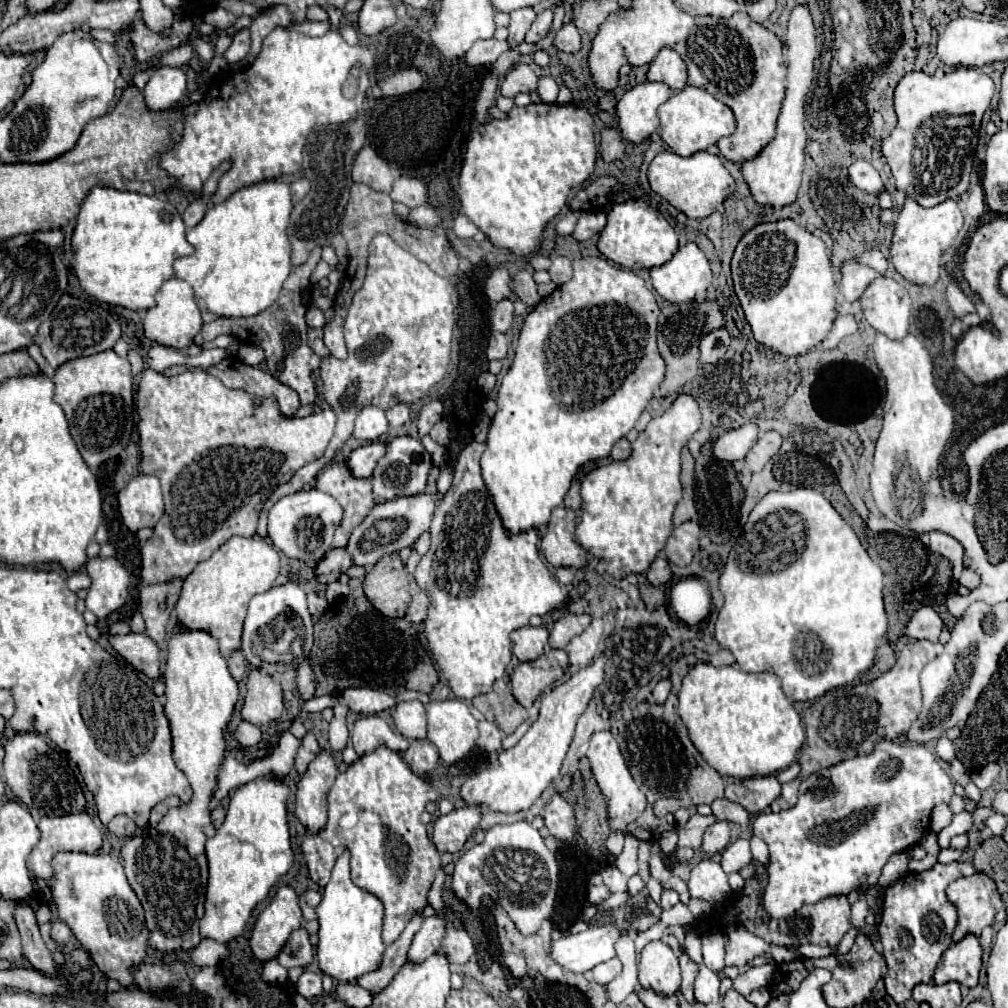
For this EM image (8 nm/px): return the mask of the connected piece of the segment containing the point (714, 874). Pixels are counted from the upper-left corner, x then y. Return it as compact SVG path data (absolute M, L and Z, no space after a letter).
M702 860L694 866L688 880L688 888L690 896L708 902L724 902L732 894L728 874L722 870L720 864L712 860Z

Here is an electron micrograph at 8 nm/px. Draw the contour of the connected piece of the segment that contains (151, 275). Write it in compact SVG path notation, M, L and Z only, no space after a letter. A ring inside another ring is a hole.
M92 186L80 204L72 234L72 252L74 272L86 294L112 306L148 310L156 306L154 294L160 286L174 276L174 260L192 254L194 246L186 240L182 216L168 200Z

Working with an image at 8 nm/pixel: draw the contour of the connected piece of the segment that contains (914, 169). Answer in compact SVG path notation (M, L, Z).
M954 68L942 76L930 76L924 72L910 72L906 74L894 92L894 108L898 114L896 130L882 142L882 154L896 178L896 188L908 196L912 196L920 206L936 206L946 198L958 200L960 194L966 192L970 172L972 172L972 158L974 146L978 146L980 122L984 112L990 106L994 96L994 82L990 76L980 72L978 68Z

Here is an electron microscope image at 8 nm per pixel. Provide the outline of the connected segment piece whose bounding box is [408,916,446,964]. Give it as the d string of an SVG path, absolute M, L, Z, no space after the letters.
M436 916L426 918L426 922L422 924L422 930L418 930L418 934L414 936L410 950L408 950L408 962L412 964L420 964L424 962L428 956L432 956L440 942L442 942L442 934L446 930L446 922L438 920Z

